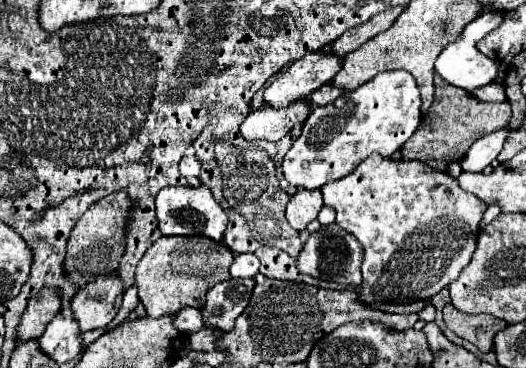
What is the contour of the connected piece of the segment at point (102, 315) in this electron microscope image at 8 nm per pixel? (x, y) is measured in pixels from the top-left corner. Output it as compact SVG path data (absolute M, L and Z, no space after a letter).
M116 275L96 279L80 289L70 301L70 309L80 331L106 327L118 313L122 293L122 281Z

